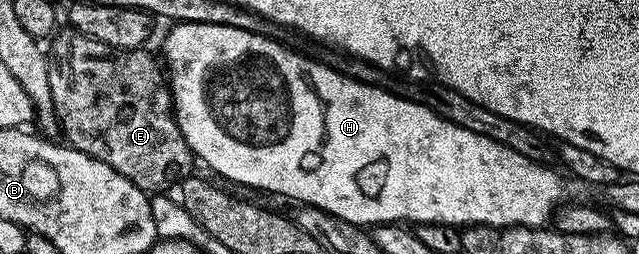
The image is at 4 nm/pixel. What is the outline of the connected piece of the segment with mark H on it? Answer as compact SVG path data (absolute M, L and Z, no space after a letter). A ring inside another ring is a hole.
M178 22L172 27L173 31L165 38L165 58L163 57L164 65L167 67L167 81L171 87L173 95L173 113L177 116L177 127L181 130L181 135L185 137L185 143L188 144L190 150L198 159L201 158L214 170L217 174L222 174L229 182L238 182L241 186L250 186L253 190L266 190L269 194L282 194L285 198L294 198L295 201L301 202L297 204L304 204L305 206L314 206L320 210L326 210L327 213L333 214L336 218L347 220L353 226L360 226L362 228L372 228L380 226L382 222L391 222L394 224L431 224L432 226L456 226L464 228L466 226L496 226L498 228L508 228L511 226L536 226L538 228L544 227L545 222L556 215L559 207L566 201L577 200L584 190L587 190L586 183L578 182L576 180L569 180L566 184L559 175L556 174L556 169L553 166L542 166L539 162L532 162L527 160L527 156L519 156L519 152L511 152L511 148L503 148L503 144L495 144L495 140L487 140L487 136L475 136L475 132L467 132L467 128L459 128L459 124L451 124L447 120L443 120L443 116L439 116L435 112L431 112L419 102L413 101L412 97L405 96L400 98L397 94L392 94L389 90L380 90L382 87L377 84L370 84L368 82L359 82L355 78L350 78L349 75L341 73L340 69L329 66L324 66L321 62L316 62L313 58L304 58L301 54L296 54L293 50L288 50L285 46L280 46L279 43L273 39L273 36L266 36L264 34L256 34L255 32L247 32L243 28L231 28L223 24L195 24L194 22Z

